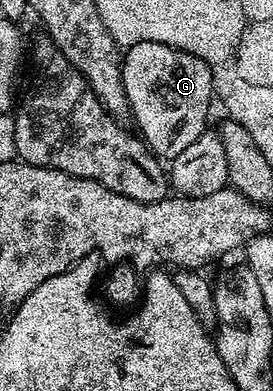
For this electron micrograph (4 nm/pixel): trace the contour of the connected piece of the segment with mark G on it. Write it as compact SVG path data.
M143 42L142 44L134 44L133 46L127 47L127 49L123 51L120 67L122 68L122 84L126 84L126 96L128 97L128 108L131 119L136 120L136 124L140 128L140 131L138 131L139 137L142 139L144 145L147 146L157 158L161 160L176 158L182 152L186 152L186 148L190 148L190 144L194 144L194 140L198 140L198 136L202 136L206 133L204 121L208 118L208 105L214 102L214 87L210 68L202 60L198 60L198 56L176 50L173 46L167 46L161 42Z

